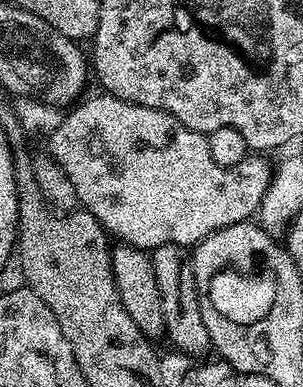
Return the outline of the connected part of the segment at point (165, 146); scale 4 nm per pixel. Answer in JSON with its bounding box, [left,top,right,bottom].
[47,95,273,250]

